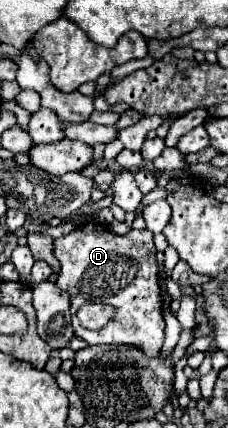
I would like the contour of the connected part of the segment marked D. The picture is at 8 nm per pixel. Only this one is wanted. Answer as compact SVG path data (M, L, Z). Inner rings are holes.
M87 222L77 226L67 236L53 242L53 254L61 262L61 272L55 280L71 296L71 316L75 336L87 344L135 344L149 356L157 356L163 346L165 320L161 310L161 288L159 288L159 266L155 260L157 248L153 244L153 232L129 230L117 236L109 226L101 222ZM87 302L111 304L117 308L117 318L105 324L101 330L87 330L77 320L79 306Z

